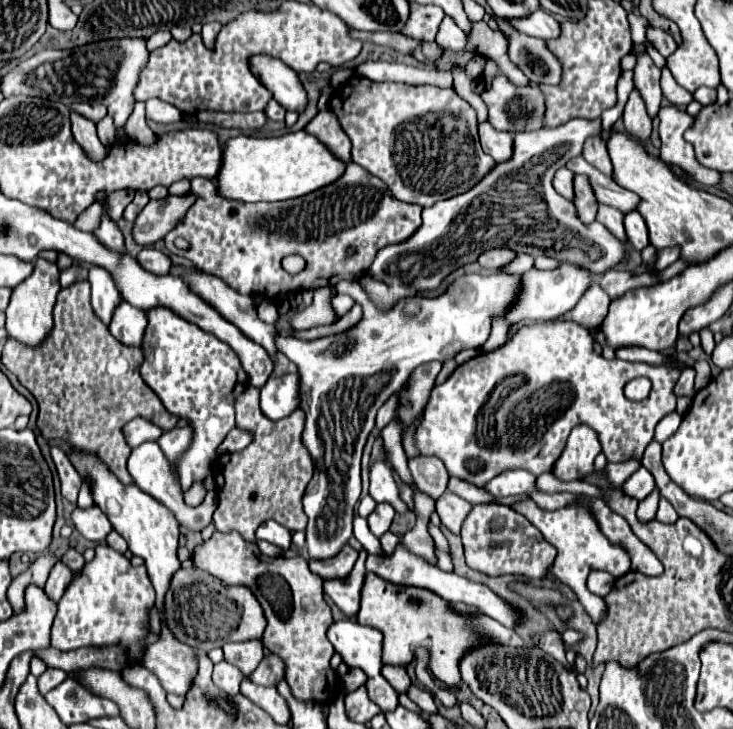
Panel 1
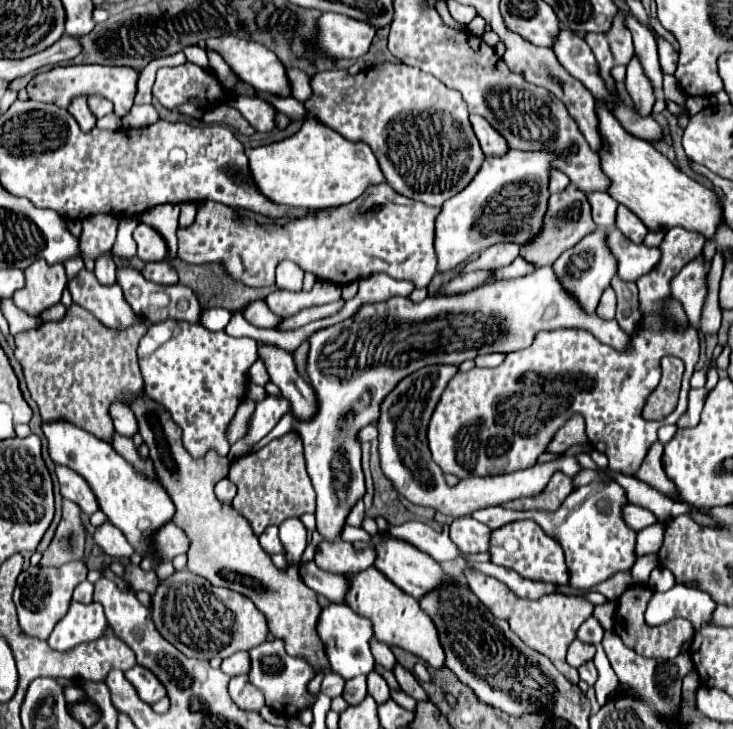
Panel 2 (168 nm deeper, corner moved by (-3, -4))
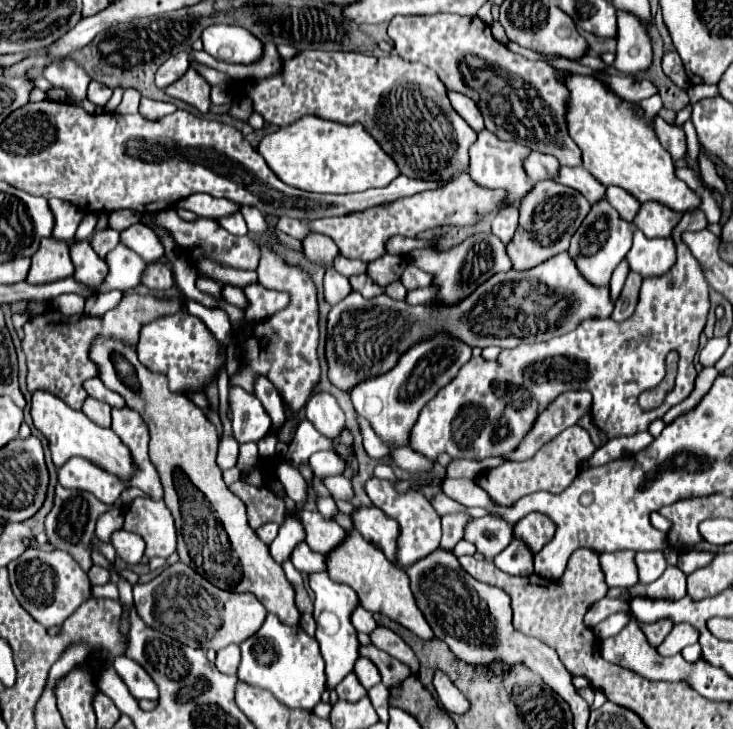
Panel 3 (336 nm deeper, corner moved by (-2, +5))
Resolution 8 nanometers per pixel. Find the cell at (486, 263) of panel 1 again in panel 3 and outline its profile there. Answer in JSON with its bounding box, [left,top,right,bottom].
[492,205,518,243]

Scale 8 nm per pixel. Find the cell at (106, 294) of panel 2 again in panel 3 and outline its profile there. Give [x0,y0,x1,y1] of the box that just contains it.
[70,239,108,285]

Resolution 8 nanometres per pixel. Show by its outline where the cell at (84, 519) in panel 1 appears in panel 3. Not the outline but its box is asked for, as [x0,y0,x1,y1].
[112,531,144,565]

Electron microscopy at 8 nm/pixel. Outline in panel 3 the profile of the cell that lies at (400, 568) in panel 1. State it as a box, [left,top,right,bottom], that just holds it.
[352,505,396,561]

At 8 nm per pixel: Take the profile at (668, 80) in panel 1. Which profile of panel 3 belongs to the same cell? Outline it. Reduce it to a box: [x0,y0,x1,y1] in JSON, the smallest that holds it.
[566,73,700,213]

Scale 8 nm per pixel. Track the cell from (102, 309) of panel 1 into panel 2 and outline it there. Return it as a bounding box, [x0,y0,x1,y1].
[95,254,115,286]

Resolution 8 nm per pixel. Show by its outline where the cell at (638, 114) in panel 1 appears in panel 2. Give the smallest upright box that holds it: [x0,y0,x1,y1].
[625,58,655,116]

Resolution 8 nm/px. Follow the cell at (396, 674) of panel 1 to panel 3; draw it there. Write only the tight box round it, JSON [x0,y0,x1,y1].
[352,605,376,633]

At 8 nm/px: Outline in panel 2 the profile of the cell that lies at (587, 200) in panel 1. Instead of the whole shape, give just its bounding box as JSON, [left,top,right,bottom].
[521,184,597,268]

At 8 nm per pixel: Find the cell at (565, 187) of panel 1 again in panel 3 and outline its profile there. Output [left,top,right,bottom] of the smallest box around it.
[524,151,560,183]

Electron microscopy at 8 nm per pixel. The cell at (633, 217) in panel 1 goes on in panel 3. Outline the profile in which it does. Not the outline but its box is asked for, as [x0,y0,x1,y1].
[606,187,640,221]

